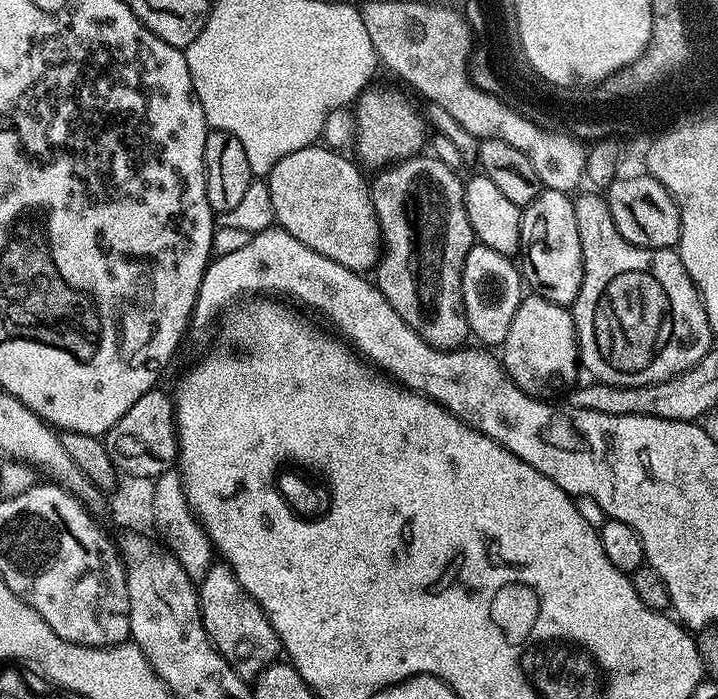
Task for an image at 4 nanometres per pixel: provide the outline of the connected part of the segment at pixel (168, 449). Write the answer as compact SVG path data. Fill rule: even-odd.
M159 387L149 390L118 418L118 422L105 432L102 439L114 466L123 475L140 475L157 478L170 471L178 460L176 434L176 406L171 395L160 392Z

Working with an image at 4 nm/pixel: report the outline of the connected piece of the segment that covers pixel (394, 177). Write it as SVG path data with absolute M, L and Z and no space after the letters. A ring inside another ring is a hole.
M431 154L409 156L406 160L381 167L377 172L380 173L376 177L371 177L370 191L376 221L380 224L382 255L374 269L374 283L386 302L390 302L394 310L398 310L398 318L410 325L426 343L435 348L459 348L467 341L464 339L469 339L470 336L462 298L462 270L466 254L470 254L474 243L470 218L464 209L464 185L461 177L456 177L457 173L453 168ZM416 208L432 208L428 212L429 217L424 216L420 220L424 228L412 228L420 216ZM436 208L448 208L448 228L428 228L432 220L440 216Z

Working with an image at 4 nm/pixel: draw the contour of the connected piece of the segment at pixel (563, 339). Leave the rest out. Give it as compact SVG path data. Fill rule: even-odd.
M528 294L521 299L520 305L518 306L518 310L514 314L514 322L510 322L510 334L506 334L506 338L504 339L504 343L502 345L502 351L504 351L504 356L502 355L502 367L505 372L507 372L510 379L515 382L522 391L529 394L548 394L544 392L548 392L551 388L560 388L563 384L571 385L573 381L572 379L576 376L576 368L578 372L578 365L580 364L580 350L576 342L576 324L572 320L572 313L569 311L567 307L563 304L555 304L554 302L550 302L549 300L544 300L542 297L537 296L535 294Z

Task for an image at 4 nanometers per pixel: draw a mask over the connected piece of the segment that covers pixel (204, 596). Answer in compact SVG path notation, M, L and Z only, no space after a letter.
M213 562L210 565L204 580L198 584L198 595L206 634L244 681L255 681L263 668L277 663L279 656L276 655L282 652L280 635L258 602L238 582L234 570L227 562Z

